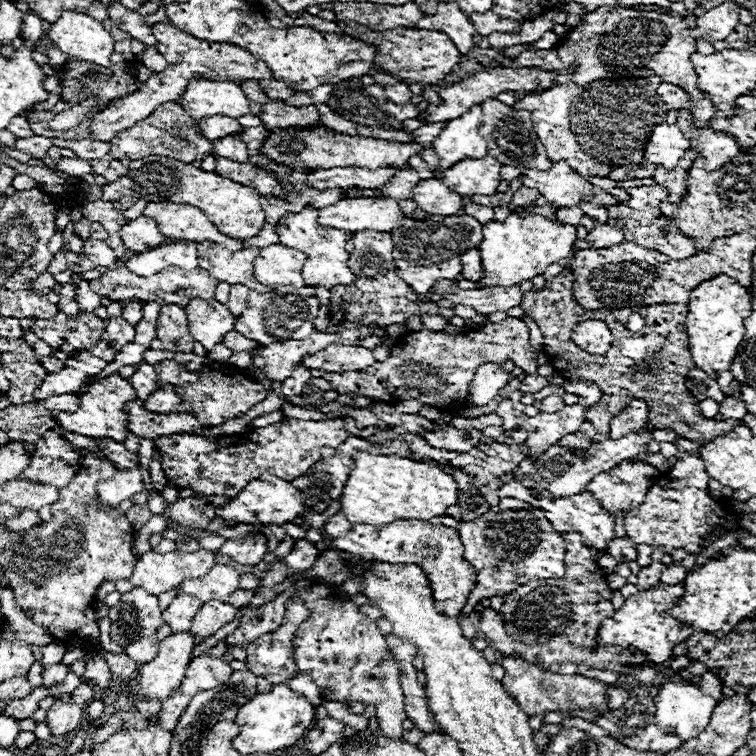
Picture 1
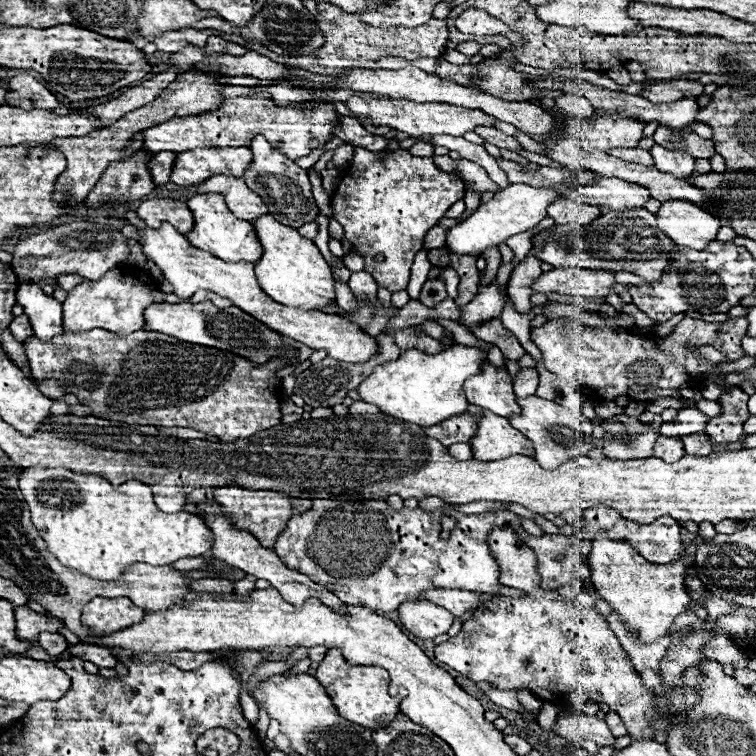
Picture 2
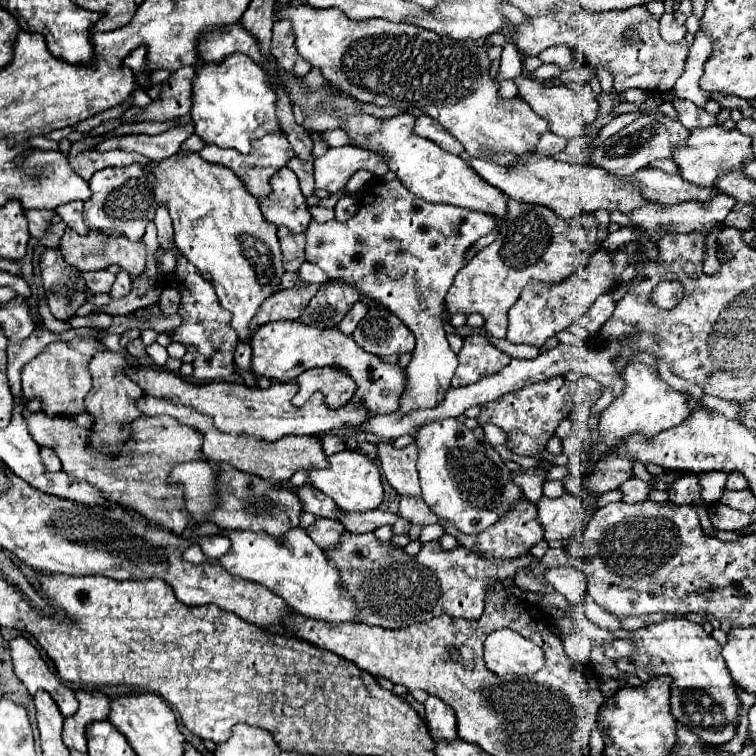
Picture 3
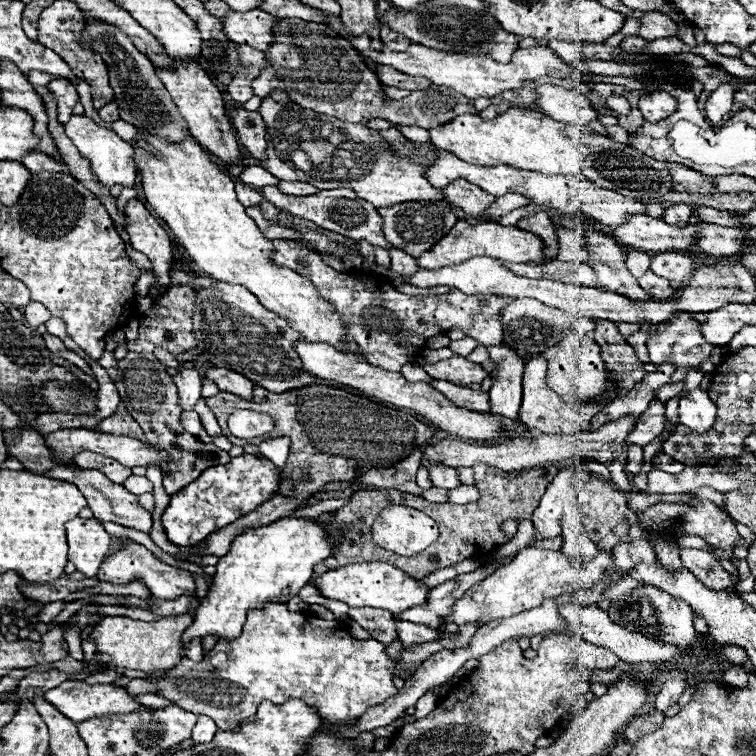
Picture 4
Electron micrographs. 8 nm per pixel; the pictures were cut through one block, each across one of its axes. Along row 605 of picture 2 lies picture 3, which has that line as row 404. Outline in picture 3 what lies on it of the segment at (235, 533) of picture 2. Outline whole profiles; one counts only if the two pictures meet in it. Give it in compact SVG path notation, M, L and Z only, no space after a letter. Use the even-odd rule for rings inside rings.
M338 368L306 370L304 374L300 374L296 378L296 384L298 384L298 392L292 398L294 406L302 406L314 392L322 392L326 406L336 410L336 408L348 404L348 400L356 392L356 386L354 386L352 378L346 376Z

